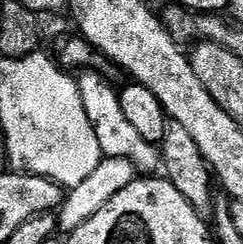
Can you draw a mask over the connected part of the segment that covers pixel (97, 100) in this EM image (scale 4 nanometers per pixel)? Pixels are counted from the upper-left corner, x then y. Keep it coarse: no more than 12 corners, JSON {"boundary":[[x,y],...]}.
{"boundary":[[97,70],[76,77],[101,155],[138,173],[161,168],[158,145],[131,127],[118,89]]}

